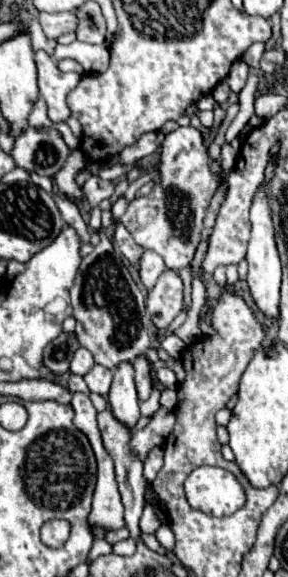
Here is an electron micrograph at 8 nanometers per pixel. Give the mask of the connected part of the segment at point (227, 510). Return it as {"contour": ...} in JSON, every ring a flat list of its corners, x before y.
{"contour":[[199,467,185,481,193,509,216,517,231,515,245,505,245,493,235,475,221,467]]}

